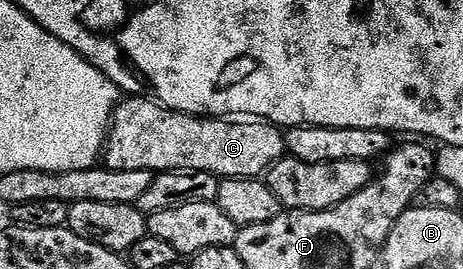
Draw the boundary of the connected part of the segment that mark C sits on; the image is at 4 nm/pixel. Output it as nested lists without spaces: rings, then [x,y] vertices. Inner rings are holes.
[[[127,96],[120,101],[115,108],[115,113],[111,115],[111,125],[107,131],[105,143],[105,166],[108,170],[153,170],[156,172],[209,172],[216,178],[259,178],[266,175],[267,170],[278,158],[285,154],[285,134],[280,127],[273,122],[262,120],[228,120],[226,118],[212,118],[210,116],[200,116],[198,114],[183,114],[180,110],[169,110],[166,106],[159,105],[158,102],[147,96]]]

